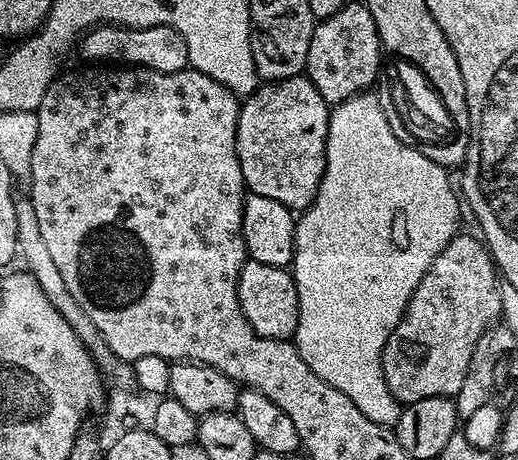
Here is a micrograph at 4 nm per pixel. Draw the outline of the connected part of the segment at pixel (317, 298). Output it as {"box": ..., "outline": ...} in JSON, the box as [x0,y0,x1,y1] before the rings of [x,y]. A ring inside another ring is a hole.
{"box":[290,93,461,428],"outline":[[[361,93],[350,97],[344,103],[335,104],[331,108],[328,116],[324,176],[314,201],[310,206],[304,208],[296,220],[296,244],[290,270],[298,289],[298,325],[294,336],[298,353],[302,357],[302,361],[306,361],[306,365],[310,369],[314,369],[314,373],[318,373],[318,377],[322,377],[322,381],[334,385],[334,389],[338,389],[338,393],[346,393],[346,397],[350,397],[350,401],[354,401],[354,405],[358,405],[358,409],[362,409],[362,413],[366,413],[366,417],[370,417],[370,421],[383,427],[395,428],[402,410],[402,404],[390,393],[382,373],[380,358],[384,352],[384,346],[390,333],[394,333],[398,321],[404,316],[404,310],[408,308],[408,302],[414,289],[418,289],[418,281],[422,281],[422,277],[426,277],[430,265],[434,265],[434,257],[438,257],[438,253],[442,253],[442,249],[446,249],[446,245],[456,236],[458,228],[461,226],[460,210],[456,200],[458,191],[454,183],[454,188],[452,188],[452,183],[444,171],[447,170],[441,164],[430,161],[430,157],[418,153],[418,149],[404,143],[392,132],[390,121],[386,121],[386,113],[380,108],[380,100],[375,94],[372,96],[372,93]]]}

